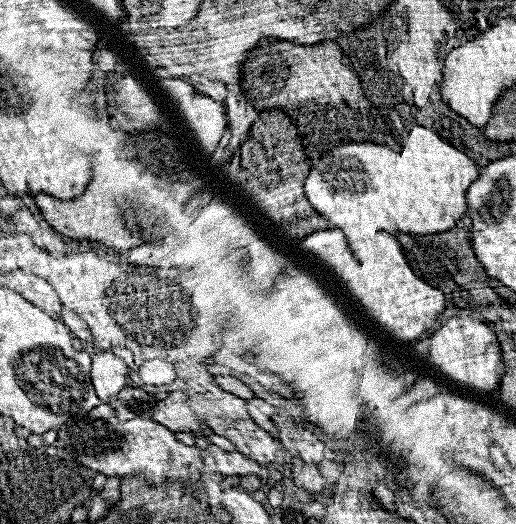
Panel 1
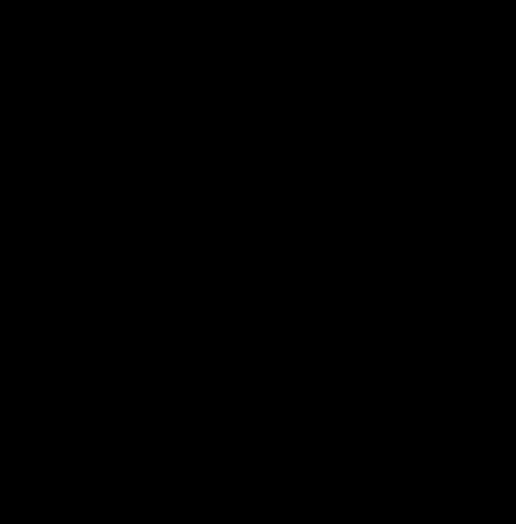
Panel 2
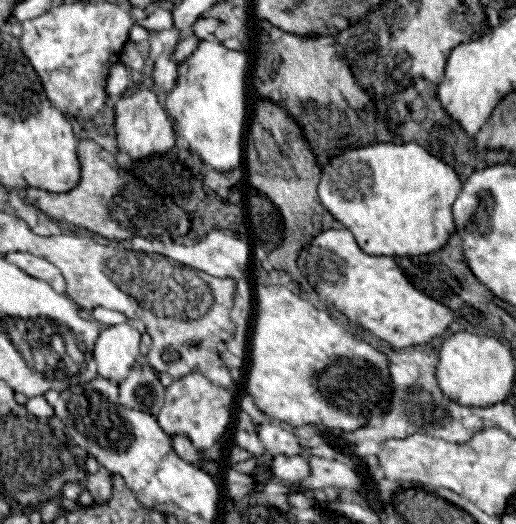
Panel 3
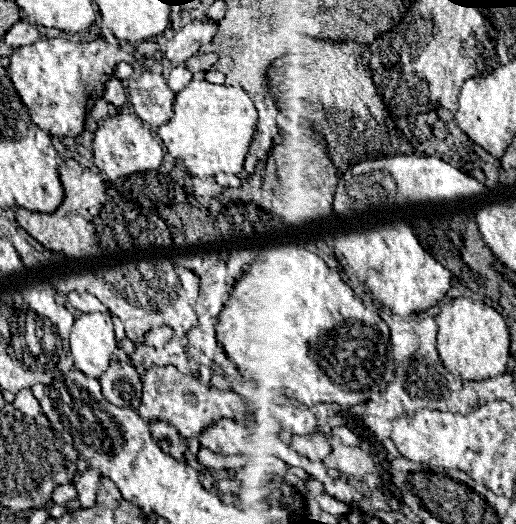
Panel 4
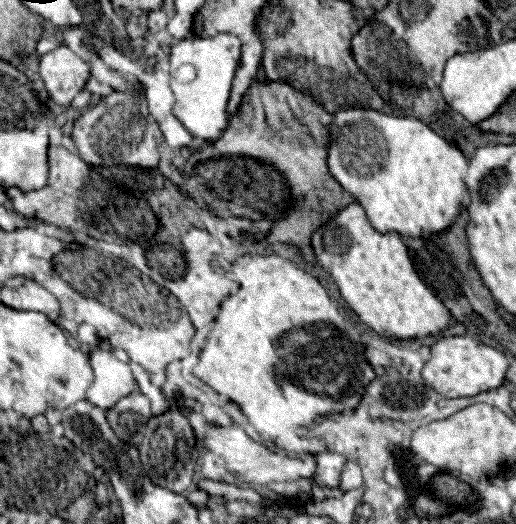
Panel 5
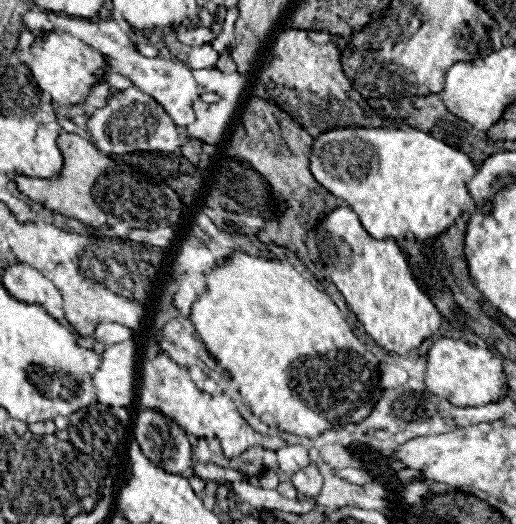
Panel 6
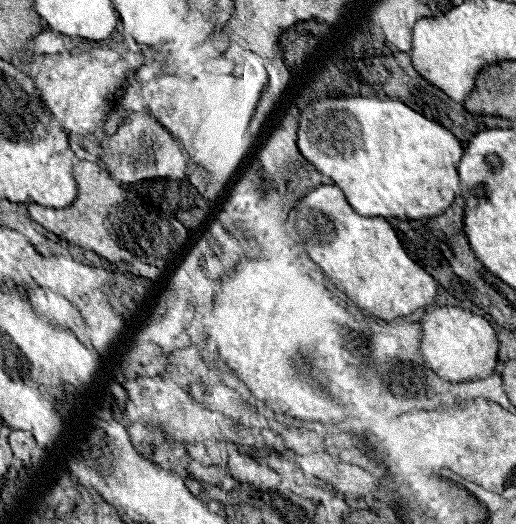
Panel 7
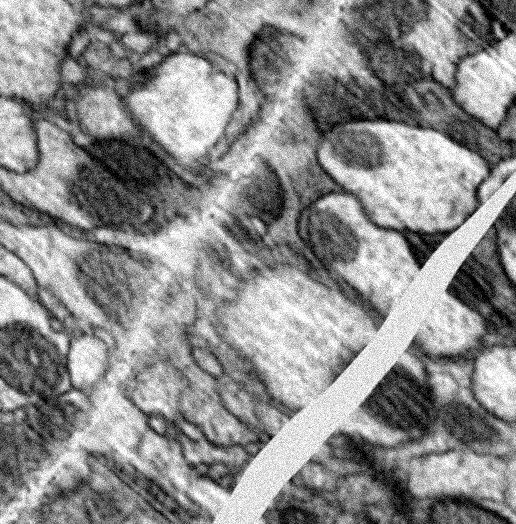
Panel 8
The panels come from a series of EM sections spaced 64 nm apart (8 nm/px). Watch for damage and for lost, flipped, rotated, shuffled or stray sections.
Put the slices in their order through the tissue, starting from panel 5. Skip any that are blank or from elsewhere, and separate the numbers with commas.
5, 6, 7, 4, 3, 8, 1

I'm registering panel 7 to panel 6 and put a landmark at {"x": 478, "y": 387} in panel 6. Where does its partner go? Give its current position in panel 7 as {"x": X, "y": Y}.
{"x": 467, "y": 358}

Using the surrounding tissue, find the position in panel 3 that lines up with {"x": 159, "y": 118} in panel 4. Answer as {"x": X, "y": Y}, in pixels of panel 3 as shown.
{"x": 172, "y": 87}

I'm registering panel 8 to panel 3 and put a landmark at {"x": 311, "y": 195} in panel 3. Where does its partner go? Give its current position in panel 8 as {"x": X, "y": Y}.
{"x": 307, "y": 157}

